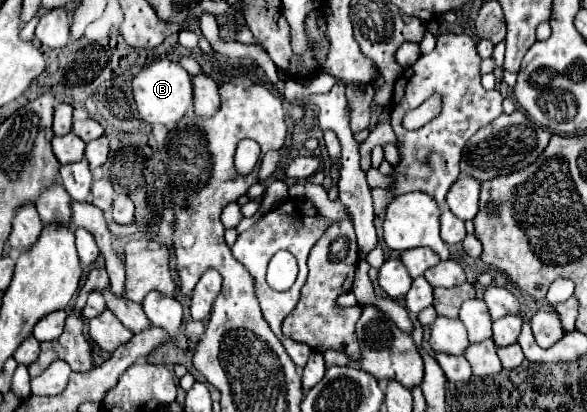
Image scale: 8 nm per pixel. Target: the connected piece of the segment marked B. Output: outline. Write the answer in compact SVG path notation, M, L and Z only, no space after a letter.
M156 60L150 66L142 68L132 80L134 100L140 112L140 118L148 124L164 124L174 126L186 114L188 106L192 104L192 82L190 74L172 60Z

